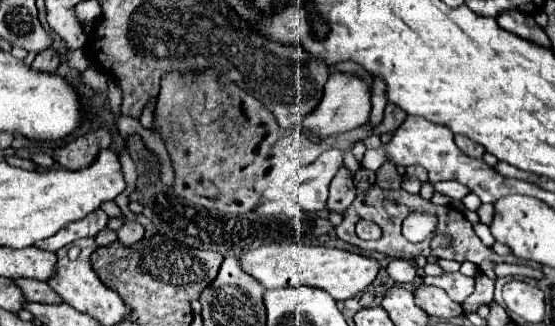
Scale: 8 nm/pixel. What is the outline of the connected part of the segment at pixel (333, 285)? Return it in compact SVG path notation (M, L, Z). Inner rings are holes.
M291 241L263 245L255 251L243 253L241 265L249 275L259 279L259 283L265 289L309 285L309 287L319 287L327 291L337 301L345 301L359 295L365 287L369 287L375 281L381 269L379 261L369 255L359 255L359 253L351 253L343 249L331 249L331 247L309 247L301 243L291 243Z

